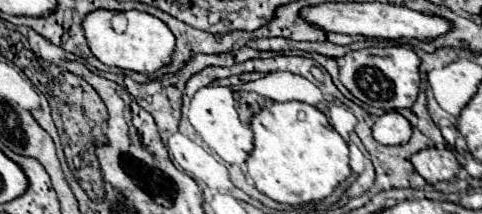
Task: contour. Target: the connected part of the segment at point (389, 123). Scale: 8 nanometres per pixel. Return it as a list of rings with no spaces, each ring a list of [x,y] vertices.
[[[387,111],[373,125],[373,137],[381,145],[403,145],[411,139],[411,131],[409,121],[397,111]]]

